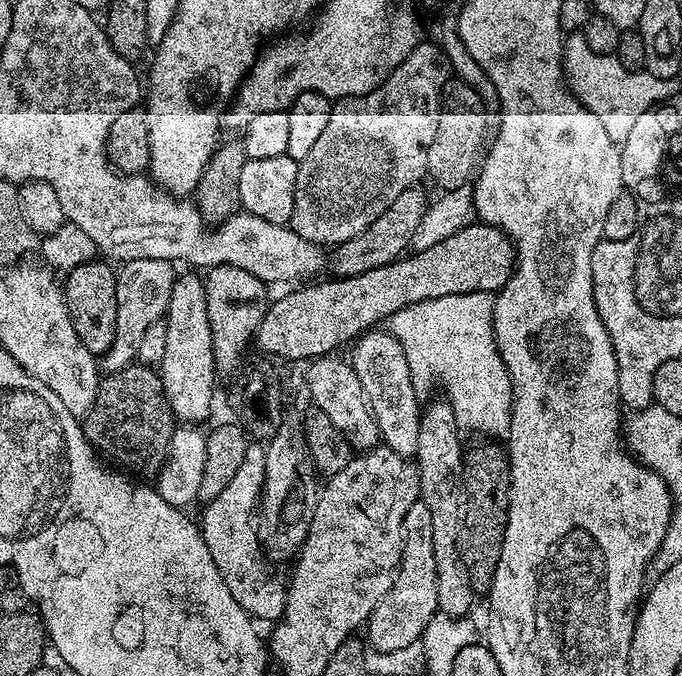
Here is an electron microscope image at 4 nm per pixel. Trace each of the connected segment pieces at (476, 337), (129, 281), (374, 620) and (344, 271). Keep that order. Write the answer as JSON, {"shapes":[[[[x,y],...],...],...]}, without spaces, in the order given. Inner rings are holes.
{"shapes":[[[[486,292],[450,294],[408,304],[390,317],[391,334],[405,351],[406,362],[409,363],[417,389],[424,390],[427,384],[440,380],[444,387],[443,395],[454,412],[457,429],[465,433],[477,432],[480,438],[507,437],[512,413],[512,383],[496,349],[496,339],[492,337],[492,301],[493,297]]],[[[138,258],[127,261],[119,269],[116,277],[116,301],[118,314],[114,326],[114,338],[110,346],[102,353],[102,368],[105,373],[117,372],[133,363],[138,354],[138,346],[142,343],[142,334],[150,325],[157,323],[168,308],[172,283],[178,272],[174,270],[173,261],[158,258]]],[[[418,499],[410,510],[402,518],[402,554],[400,566],[396,570],[396,577],[390,586],[388,593],[374,606],[366,625],[366,640],[377,652],[389,652],[390,650],[402,650],[402,646],[410,646],[417,643],[424,635],[430,618],[438,611],[438,582],[436,581],[436,563],[434,562],[434,530],[430,526],[430,510],[424,505],[423,500]]],[[[417,186],[402,190],[402,194],[398,194],[398,198],[394,198],[392,207],[382,213],[369,228],[362,230],[360,236],[335,245],[330,252],[331,275],[339,278],[366,274],[366,270],[374,270],[378,266],[392,264],[401,259],[409,251],[412,238],[418,228],[418,222],[426,214],[430,203],[430,196],[427,196],[422,189],[423,187]]]]}

